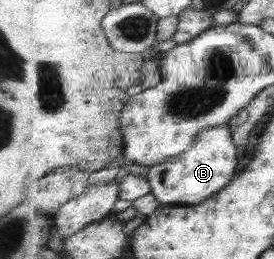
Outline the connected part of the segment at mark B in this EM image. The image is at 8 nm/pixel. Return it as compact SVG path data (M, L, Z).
M229 124L222 126L213 126L207 128L199 134L199 138L190 150L184 154L179 154L174 158L169 158L162 164L150 166L147 179L151 184L151 194L161 203L176 206L196 206L203 204L205 200L212 198L218 194L222 189L227 188L230 182L234 180L238 170L238 146L232 138L232 131Z

